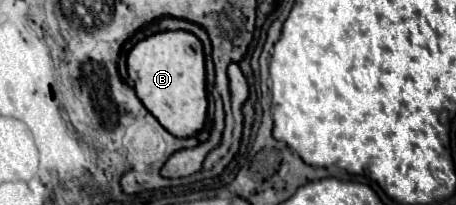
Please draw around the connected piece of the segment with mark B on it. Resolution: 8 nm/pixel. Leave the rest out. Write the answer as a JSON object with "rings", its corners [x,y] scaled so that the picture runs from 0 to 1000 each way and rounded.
{"rings":[[[357,151],[336,180],[305,200],[279,278],[279,356],[292,385],[292,424],[309,502],[340,561],[340,580],[375,639],[384,668],[419,668],[445,629],[454,571],[454,463],[450,463],[450,259],[441,200],[410,151]]]}

